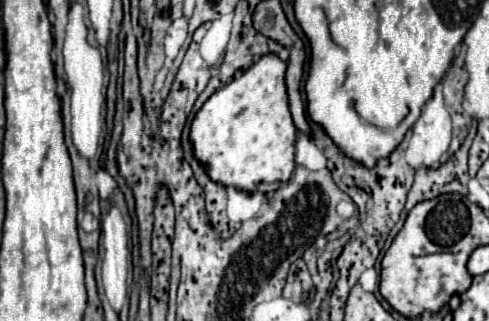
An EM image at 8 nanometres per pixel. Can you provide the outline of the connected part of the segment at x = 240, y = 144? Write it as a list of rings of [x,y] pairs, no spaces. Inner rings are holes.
[[[265,54],[239,78],[219,88],[197,112],[191,124],[193,152],[213,182],[255,192],[261,182],[291,178],[297,128],[289,112],[285,68],[287,62],[277,54]]]

